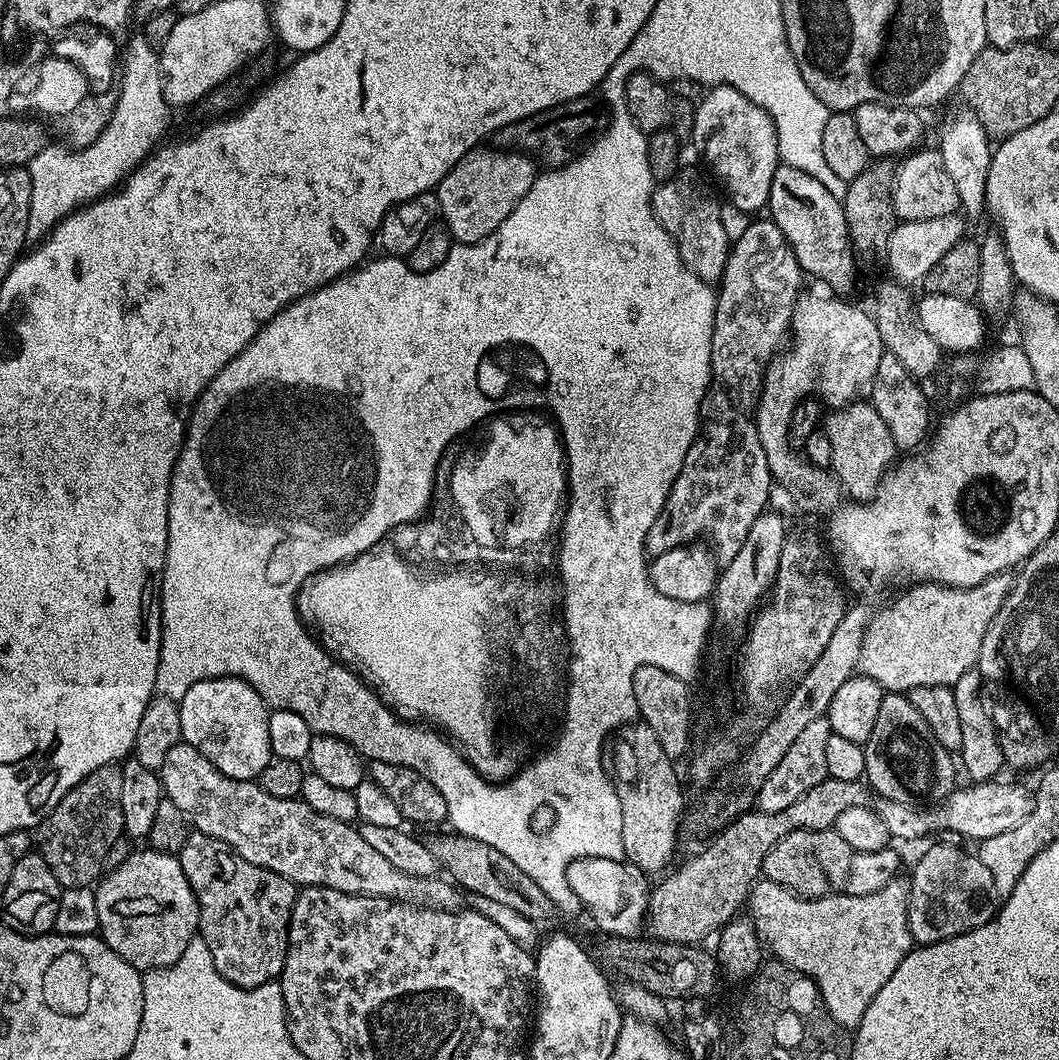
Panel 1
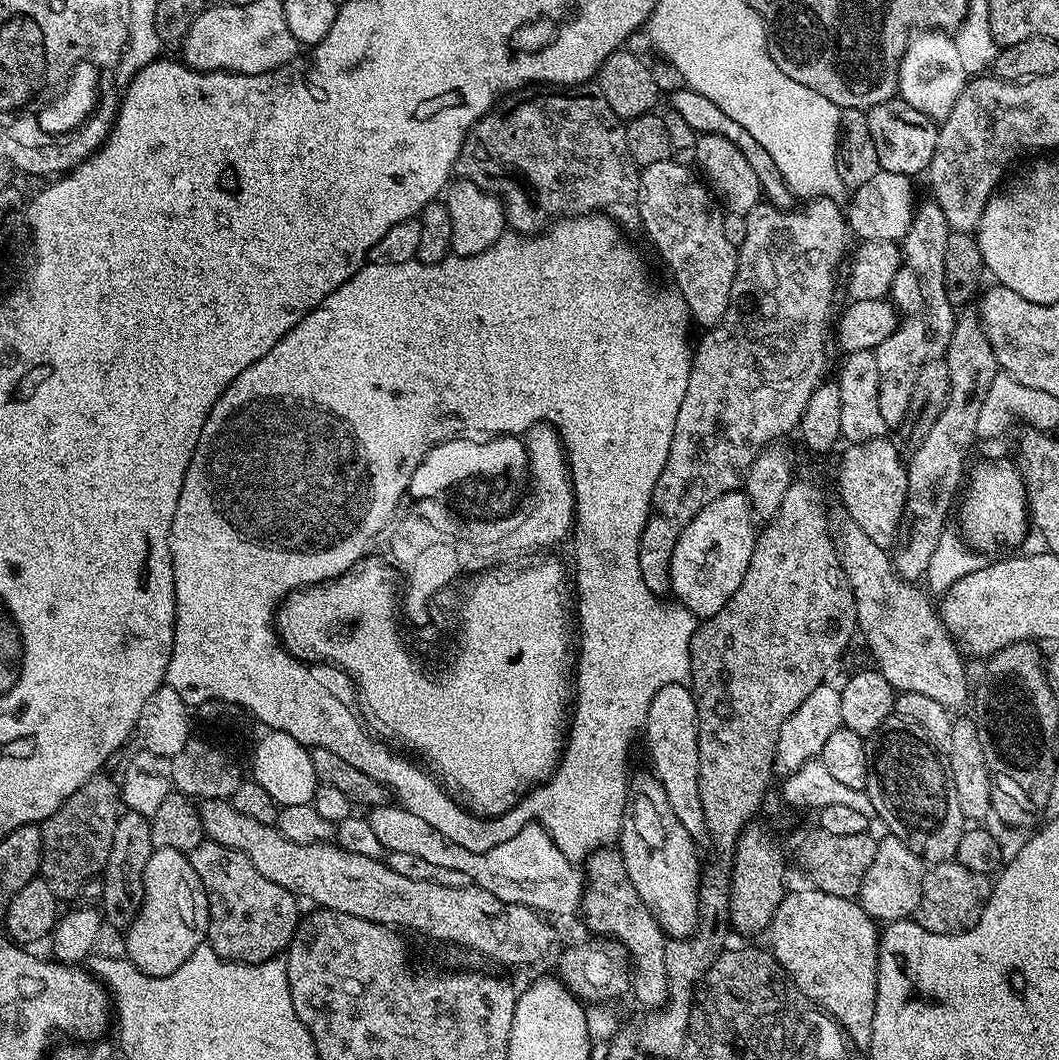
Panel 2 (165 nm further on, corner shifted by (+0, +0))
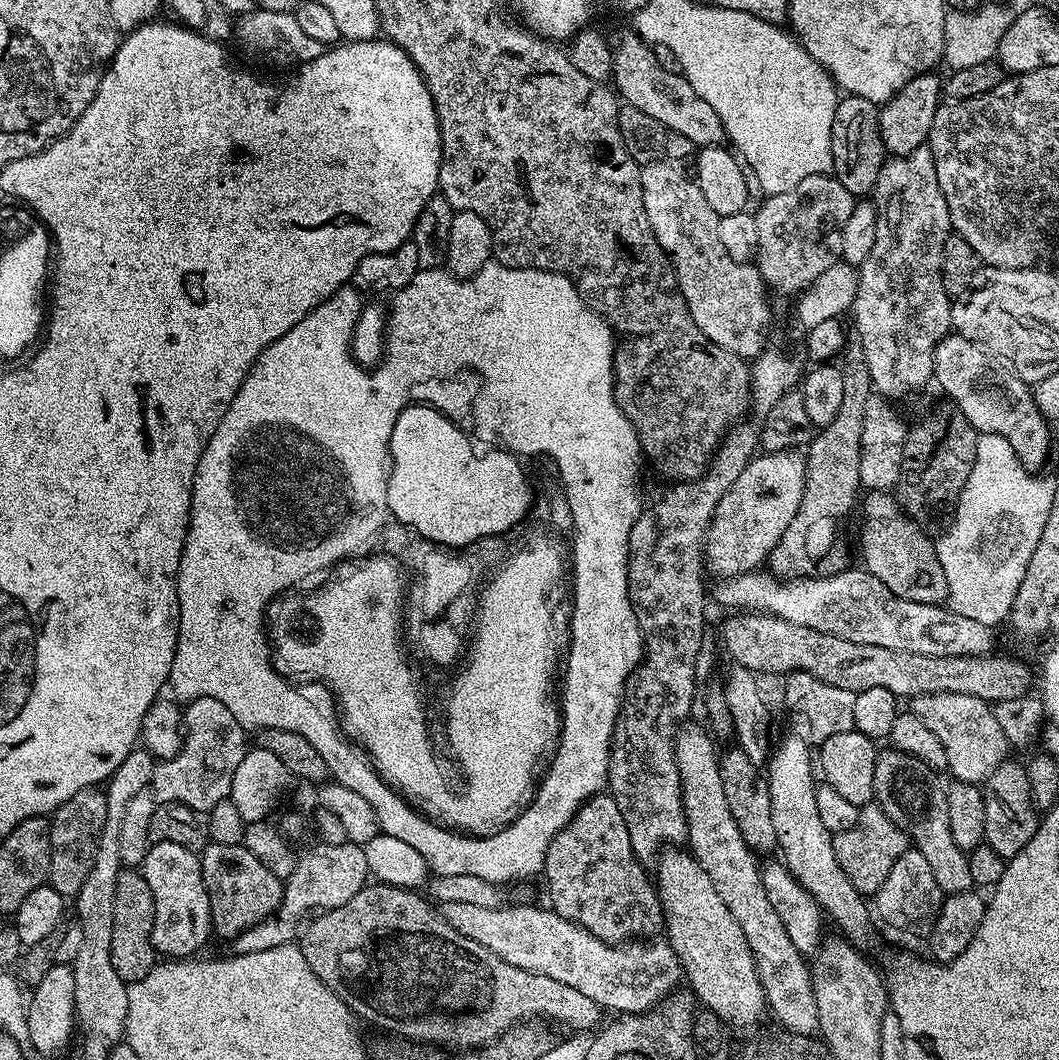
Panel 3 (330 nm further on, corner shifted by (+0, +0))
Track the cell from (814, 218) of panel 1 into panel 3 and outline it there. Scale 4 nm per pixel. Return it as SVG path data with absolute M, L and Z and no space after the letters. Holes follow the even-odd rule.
M628 30L628 33L620 41L615 41L612 49L612 80L619 99L625 105L644 110L646 114L656 118L667 131L683 134L685 138L690 138L690 142L694 142L701 149L720 146L725 143L726 137L722 118L718 118L714 106L710 106L710 102L706 102L706 98L702 98L702 94L695 92L685 76L662 70L652 53L651 47L644 39L637 36L635 31Z

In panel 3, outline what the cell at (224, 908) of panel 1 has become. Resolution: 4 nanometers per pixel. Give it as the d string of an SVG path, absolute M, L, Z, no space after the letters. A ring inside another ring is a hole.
M208 843L199 853L200 869L210 898L212 932L231 938L250 930L280 907L282 880L270 872L243 844Z

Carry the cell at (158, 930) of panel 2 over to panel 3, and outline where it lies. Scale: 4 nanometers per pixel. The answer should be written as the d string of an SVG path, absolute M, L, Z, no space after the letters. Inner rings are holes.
M155 842L142 865L150 894L154 894L152 945L164 958L192 958L212 932L210 898L202 878L200 857L174 842Z

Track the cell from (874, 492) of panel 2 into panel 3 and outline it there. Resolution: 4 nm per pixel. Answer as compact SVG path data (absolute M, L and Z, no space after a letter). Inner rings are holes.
M869 491L867 495L862 500L865 520L864 533L860 536L860 544L864 547L863 567L874 574L874 578L878 578L886 590L898 594L898 598L943 605L948 599L948 587L942 562L938 562L933 537L928 537L920 529L923 527L905 514L900 501L891 491Z

